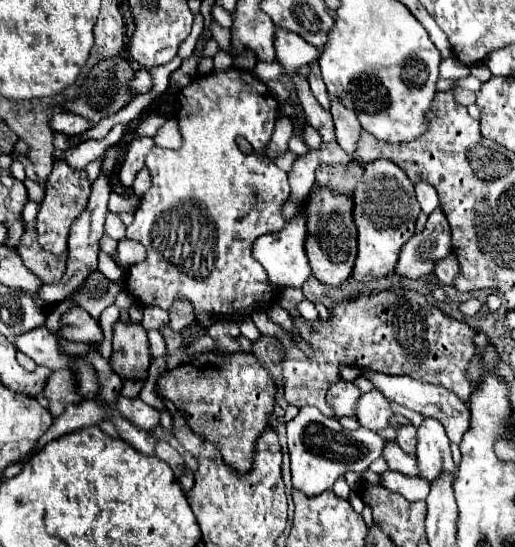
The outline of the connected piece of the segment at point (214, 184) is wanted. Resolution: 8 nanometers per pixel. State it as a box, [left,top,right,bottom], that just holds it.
[126,68,290,314]

